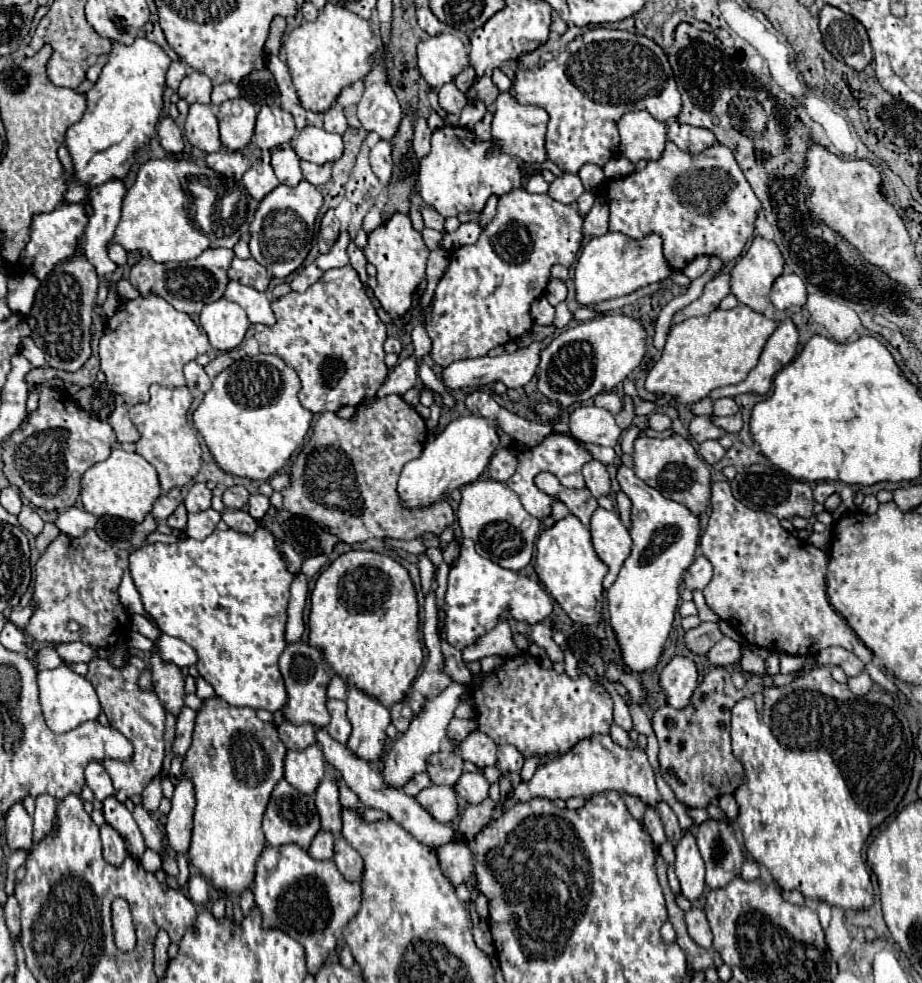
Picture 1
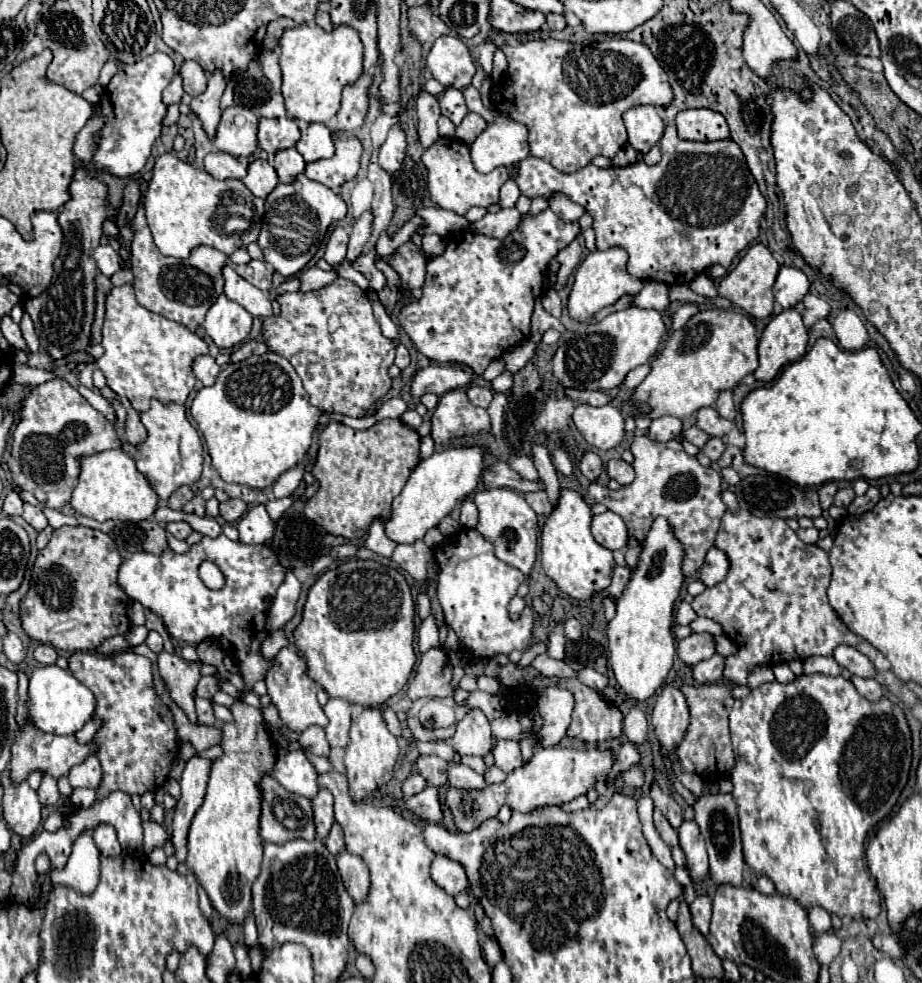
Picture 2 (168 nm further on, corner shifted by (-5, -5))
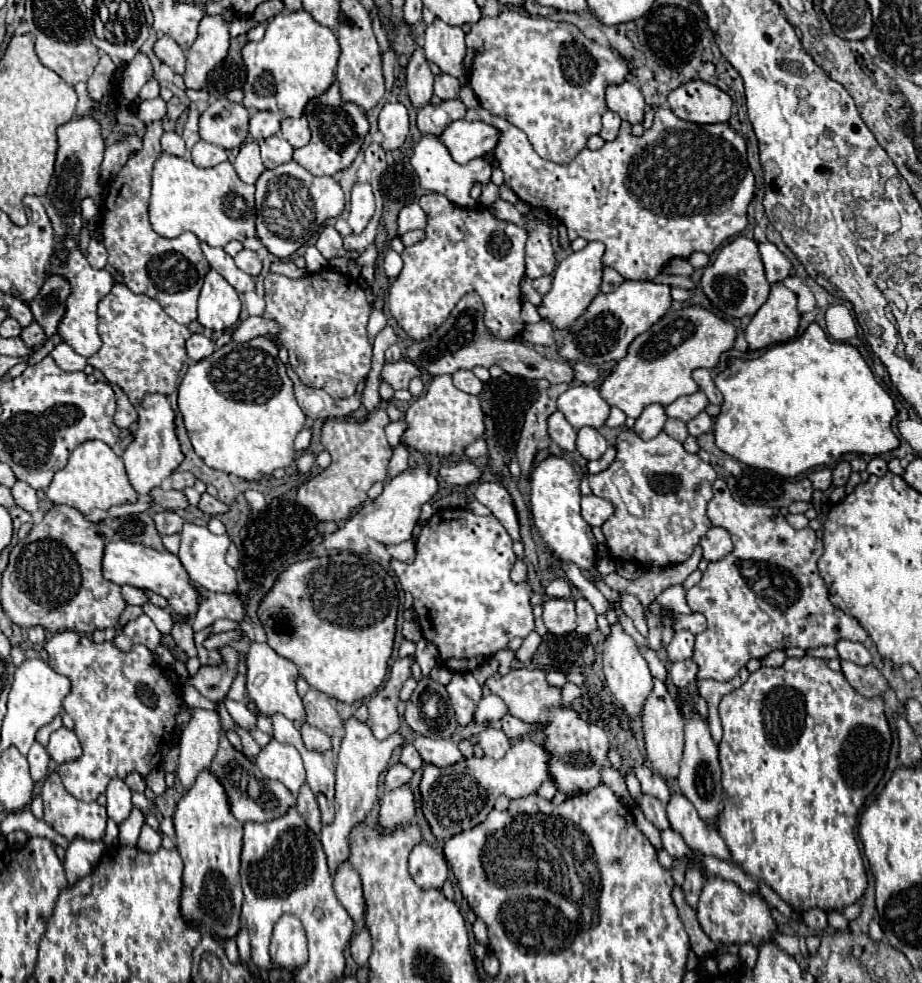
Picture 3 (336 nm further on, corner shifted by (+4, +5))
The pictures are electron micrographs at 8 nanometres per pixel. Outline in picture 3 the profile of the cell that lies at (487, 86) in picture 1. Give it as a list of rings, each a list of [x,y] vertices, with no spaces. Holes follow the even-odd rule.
[[[436,18],[424,34],[424,44],[422,44],[428,62],[434,62],[442,68],[442,72],[452,74],[460,80],[462,90],[460,90],[460,100],[468,106],[474,108],[478,106],[478,98],[474,92],[466,86],[466,74],[462,70],[462,58],[466,54],[464,46],[464,30],[460,26],[450,26]]]

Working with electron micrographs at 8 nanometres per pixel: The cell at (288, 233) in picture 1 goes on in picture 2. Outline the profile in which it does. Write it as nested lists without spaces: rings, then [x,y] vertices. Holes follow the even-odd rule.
[[[299,174],[291,184],[279,184],[265,200],[267,220],[261,226],[259,246],[263,250],[265,262],[275,268],[281,276],[295,276],[305,268],[305,264],[315,256],[323,234],[331,222],[341,220],[347,214],[345,202],[327,186],[309,180],[305,174]]]

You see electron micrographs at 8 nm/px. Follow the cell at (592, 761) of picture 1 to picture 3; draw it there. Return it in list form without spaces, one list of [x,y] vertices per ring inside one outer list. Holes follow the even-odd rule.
[[[520,738],[514,740],[506,756],[500,760],[494,760],[490,756],[472,756],[448,768],[426,764],[420,780],[420,796],[424,816],[436,840],[444,842],[454,834],[460,834],[462,830],[470,830],[476,824],[484,822],[500,794],[508,798],[524,798],[528,794],[534,794],[542,782],[550,780],[548,758],[550,756],[542,744],[530,738]]]

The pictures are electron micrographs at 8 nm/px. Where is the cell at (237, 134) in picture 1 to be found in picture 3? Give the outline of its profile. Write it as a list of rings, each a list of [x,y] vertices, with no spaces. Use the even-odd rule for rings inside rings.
[[[218,98],[200,114],[200,138],[224,150],[242,146],[248,138],[248,110],[242,104]]]

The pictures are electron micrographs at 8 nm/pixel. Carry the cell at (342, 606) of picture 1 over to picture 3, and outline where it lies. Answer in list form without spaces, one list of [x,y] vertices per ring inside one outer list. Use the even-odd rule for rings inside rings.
[[[336,552],[326,558],[310,558],[290,564],[268,590],[258,606],[258,618],[264,626],[268,646],[282,658],[294,662],[306,682],[346,704],[354,704],[374,694],[386,678],[388,658],[394,646],[398,590],[392,576],[376,562],[350,552]],[[276,616],[278,632],[272,626]]]

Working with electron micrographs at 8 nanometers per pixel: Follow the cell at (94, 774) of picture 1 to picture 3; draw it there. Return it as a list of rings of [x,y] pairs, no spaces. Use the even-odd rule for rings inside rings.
[[[64,726],[58,728],[58,730],[54,730],[54,732],[50,734],[48,744],[46,744],[46,750],[48,750],[48,754],[50,754],[58,764],[68,762],[68,760],[76,760],[76,758],[80,758],[80,754],[82,754],[82,748],[80,748],[80,742],[78,742],[76,734],[74,734],[72,730],[64,728]]]

